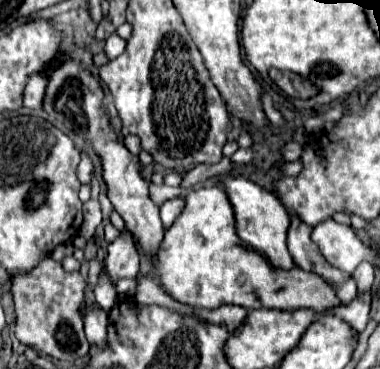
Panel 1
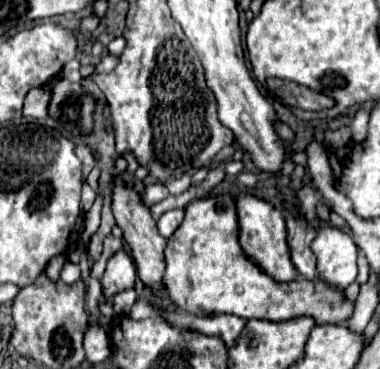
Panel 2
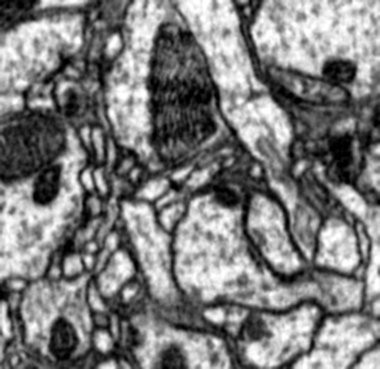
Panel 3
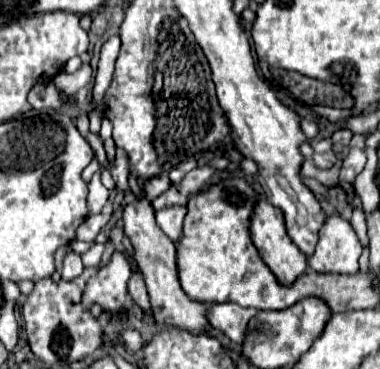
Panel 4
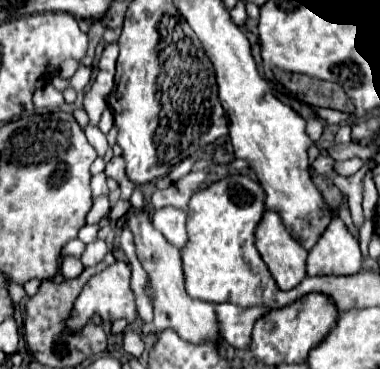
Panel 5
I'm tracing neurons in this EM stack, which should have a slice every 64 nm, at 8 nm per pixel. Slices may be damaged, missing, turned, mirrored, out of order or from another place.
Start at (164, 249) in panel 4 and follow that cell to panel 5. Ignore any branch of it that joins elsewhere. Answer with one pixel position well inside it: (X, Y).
(195, 321)

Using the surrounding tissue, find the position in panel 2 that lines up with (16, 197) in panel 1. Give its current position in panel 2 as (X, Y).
(14, 205)

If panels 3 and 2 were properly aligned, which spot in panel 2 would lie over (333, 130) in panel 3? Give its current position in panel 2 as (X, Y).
(332, 140)

